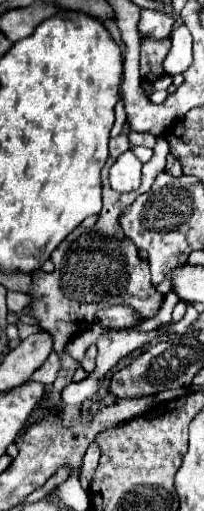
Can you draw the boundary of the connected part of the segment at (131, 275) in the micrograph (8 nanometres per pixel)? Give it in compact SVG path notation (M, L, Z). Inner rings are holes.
M119 134L117 138L111 138L111 142L109 142L109 158L101 170L103 210L99 212L97 224L91 228L81 228L81 226L75 228L73 234L55 248L55 252L51 254L51 262L55 264L55 270L51 274L45 274L45 272L31 274L31 278L33 278L31 290L29 290L31 302L27 306L29 316L33 316L43 330L49 330L49 334L53 334L55 350L61 354L61 362L63 362L63 368L61 368L55 384L51 386L51 392L47 398L49 406L59 402L59 394L61 394L63 386L73 382L73 372L79 366L77 360L73 360L71 356L65 354L65 344L71 340L71 336L77 330L85 330L93 322L95 310L127 302L143 318L151 318L159 312L159 308L163 304L163 294L159 294L151 284L149 264L143 266L143 262L139 262L137 246L123 234L117 218L139 194L147 193L157 174L164 171L169 154L169 144L165 137L157 136L153 156L142 167L140 187L129 194L119 194L119 192L111 190L111 186L107 182L107 174L115 162L115 158L119 154L123 154L127 148L129 148L129 142L127 142L125 134Z

